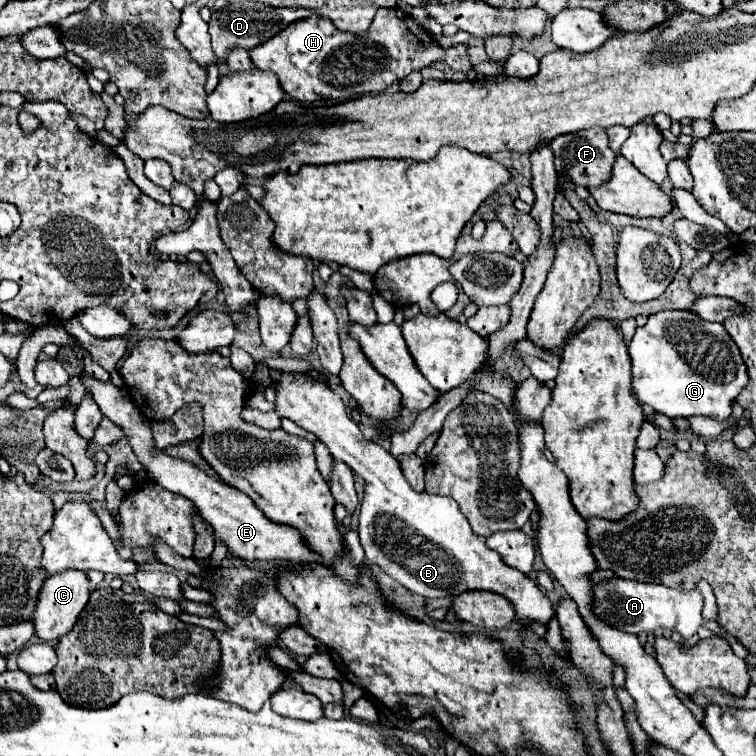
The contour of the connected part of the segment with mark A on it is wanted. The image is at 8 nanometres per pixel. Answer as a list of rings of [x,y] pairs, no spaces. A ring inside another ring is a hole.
[[[612,577],[610,581],[592,585],[592,613],[602,623],[608,623],[626,633],[648,633],[658,627],[666,627],[666,629],[676,629],[686,639],[692,637],[701,626],[705,626],[727,639],[734,653],[745,659],[750,652],[717,622],[706,621],[702,617],[702,605],[704,605],[704,597],[698,591],[684,593],[678,589],[670,589],[666,585],[628,581],[620,577]]]

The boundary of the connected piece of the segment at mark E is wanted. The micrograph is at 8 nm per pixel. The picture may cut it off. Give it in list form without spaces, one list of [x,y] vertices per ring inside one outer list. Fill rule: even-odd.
[[[80,371],[78,379],[84,383],[88,393],[92,393],[92,399],[98,403],[102,415],[122,429],[122,433],[128,439],[128,443],[132,445],[136,457],[144,465],[148,477],[154,479],[156,483],[160,483],[164,489],[190,499],[196,505],[196,509],[200,511],[200,515],[212,525],[216,543],[224,543],[228,547],[232,559],[240,561],[242,565],[250,565],[254,559],[286,559],[292,563],[310,563],[310,561],[318,559],[318,555],[312,553],[306,547],[306,543],[300,539],[300,533],[296,529],[282,527],[278,523],[264,519],[262,511],[254,505],[254,501],[246,493],[222,483],[220,479],[208,475],[206,471],[198,469],[192,463],[172,457],[166,451],[158,449],[152,439],[150,423],[142,417],[136,403],[132,403],[130,397],[124,397],[116,385],[98,381],[86,371]]]

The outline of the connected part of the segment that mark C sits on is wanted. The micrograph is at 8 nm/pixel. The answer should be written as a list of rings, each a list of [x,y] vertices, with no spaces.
[[[62,571],[56,573],[52,577],[48,577],[42,585],[38,603],[36,603],[36,611],[34,611],[34,627],[36,627],[36,635],[50,643],[50,641],[58,641],[60,637],[64,637],[76,623],[80,611],[86,607],[90,597],[90,581],[88,575],[82,571]]]

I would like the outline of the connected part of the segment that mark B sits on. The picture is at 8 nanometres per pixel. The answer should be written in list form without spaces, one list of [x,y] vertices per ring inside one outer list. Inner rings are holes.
[[[284,373],[282,381],[278,383],[278,397],[276,397],[276,411],[280,417],[288,417],[294,423],[298,423],[302,429],[314,433],[318,439],[322,439],[332,453],[334,459],[344,461],[356,475],[360,475],[366,481],[366,491],[360,507],[360,523],[358,523],[358,533],[360,533],[360,543],[364,547],[366,559],[370,563],[380,565],[390,577],[394,577],[398,583],[402,583],[406,589],[422,595],[422,597],[456,597],[466,591],[492,591],[500,593],[506,599],[512,601],[516,609],[516,621],[540,621],[548,623],[550,617],[554,615],[552,605],[544,591],[538,589],[538,585],[528,579],[524,573],[516,571],[514,567],[508,567],[496,551],[486,547],[486,539],[478,537],[472,533],[468,519],[462,515],[460,507],[454,503],[452,497],[440,497],[432,495],[428,491],[414,491],[412,485],[404,479],[404,473],[398,465],[398,461],[378,443],[364,439],[362,431],[358,425],[352,421],[348,415],[348,409],[342,401],[340,395],[332,393],[326,385],[314,383],[306,379],[304,375],[298,373]]]

